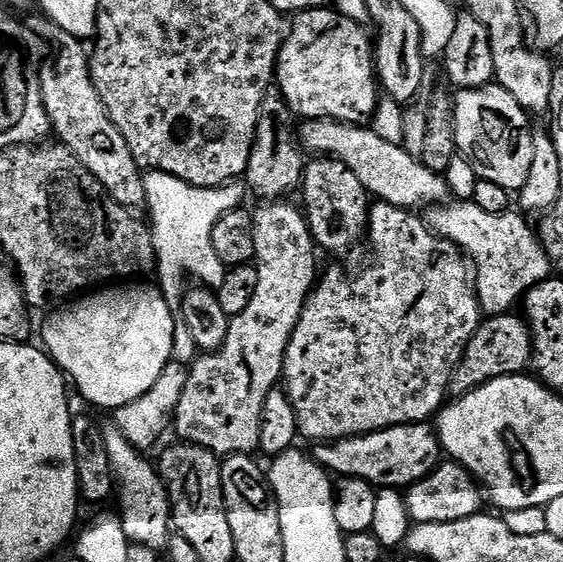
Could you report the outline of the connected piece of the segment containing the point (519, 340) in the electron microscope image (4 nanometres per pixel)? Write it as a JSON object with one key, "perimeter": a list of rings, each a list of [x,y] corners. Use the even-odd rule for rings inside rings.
{"perimeter":[[[517,313],[496,314],[487,317],[479,325],[477,332],[470,338],[470,343],[466,346],[464,356],[460,364],[454,369],[454,375],[450,381],[449,393],[454,396],[461,396],[480,388],[485,382],[491,382],[504,376],[523,373],[531,365],[534,356],[534,341],[530,335],[530,327],[526,325],[521,317],[517,318]]]}

